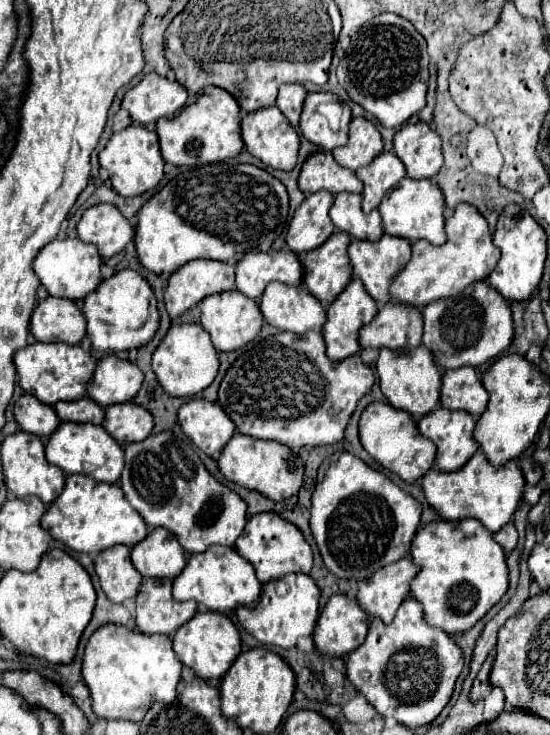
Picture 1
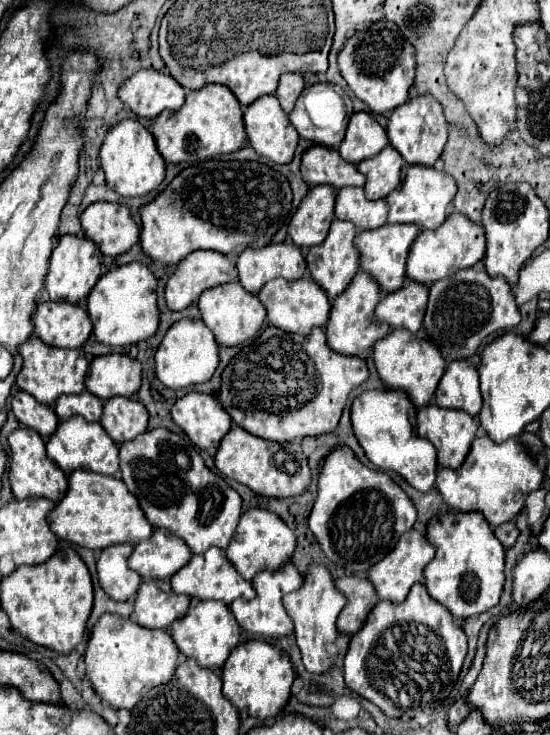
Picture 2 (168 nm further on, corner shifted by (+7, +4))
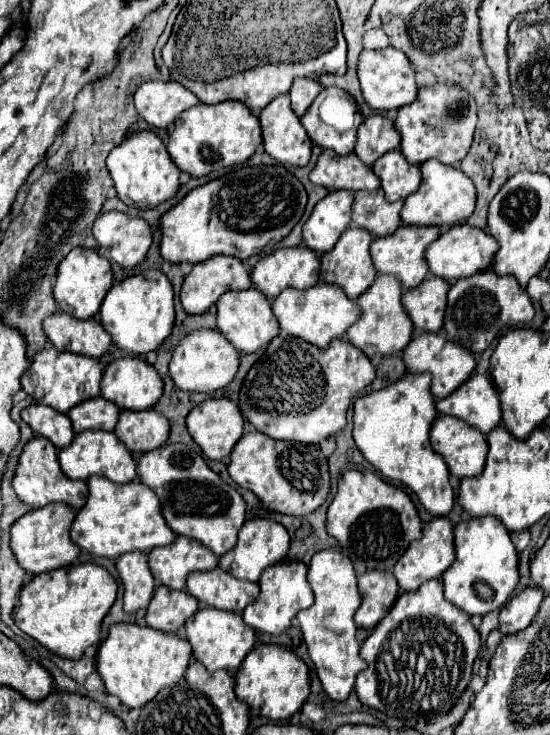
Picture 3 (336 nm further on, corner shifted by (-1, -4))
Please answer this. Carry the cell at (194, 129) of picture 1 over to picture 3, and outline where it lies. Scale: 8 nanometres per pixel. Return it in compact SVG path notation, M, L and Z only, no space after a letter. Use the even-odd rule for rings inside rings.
M228 100L212 106L198 104L186 110L174 124L174 130L168 140L168 152L182 172L200 178L220 168L246 162L248 158L252 158L252 154L260 144L262 144L262 132L254 112L240 102Z

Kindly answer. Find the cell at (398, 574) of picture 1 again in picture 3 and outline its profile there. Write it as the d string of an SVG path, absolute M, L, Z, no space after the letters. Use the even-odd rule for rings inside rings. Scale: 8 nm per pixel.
M434 518L424 526L424 534L420 540L414 540L408 550L404 552L404 556L396 562L394 566L394 576L400 584L402 592L414 592L420 584L432 580L432 578L440 578L446 568L456 560L454 554L454 524L448 518Z

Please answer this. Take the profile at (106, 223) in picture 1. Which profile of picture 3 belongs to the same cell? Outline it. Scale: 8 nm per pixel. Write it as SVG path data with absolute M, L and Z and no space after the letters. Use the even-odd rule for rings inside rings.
M118 210L100 214L96 218L94 236L100 250L106 250L108 258L122 268L138 266L152 246L152 230L148 222L126 216Z

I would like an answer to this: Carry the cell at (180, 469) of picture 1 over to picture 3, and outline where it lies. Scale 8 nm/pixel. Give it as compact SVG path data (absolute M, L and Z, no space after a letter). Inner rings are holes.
M166 444L142 456L138 462L140 480L150 486L162 504L162 516L168 526L182 536L202 542L216 556L224 556L236 544L238 532L246 520L244 498L208 468L204 458L186 444Z

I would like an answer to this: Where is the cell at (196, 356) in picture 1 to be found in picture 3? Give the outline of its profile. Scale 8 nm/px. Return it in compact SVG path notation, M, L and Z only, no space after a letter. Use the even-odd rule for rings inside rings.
M196 330L190 332L174 350L170 362L170 376L174 384L190 392L214 392L228 386L240 366L238 350L220 334L220 330Z

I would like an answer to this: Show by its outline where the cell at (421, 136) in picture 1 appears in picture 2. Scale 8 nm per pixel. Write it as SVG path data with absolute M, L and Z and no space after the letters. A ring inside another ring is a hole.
M416 96L392 112L392 116L388 118L386 134L390 144L400 152L400 156L408 164L434 166L434 162L442 154L448 136L448 126L442 114L442 106L436 104L432 96Z

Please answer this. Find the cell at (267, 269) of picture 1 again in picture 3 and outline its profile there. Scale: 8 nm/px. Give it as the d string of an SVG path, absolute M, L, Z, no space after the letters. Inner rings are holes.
M308 246L278 248L260 258L252 270L254 286L274 300L282 290L312 288L320 278L320 258Z

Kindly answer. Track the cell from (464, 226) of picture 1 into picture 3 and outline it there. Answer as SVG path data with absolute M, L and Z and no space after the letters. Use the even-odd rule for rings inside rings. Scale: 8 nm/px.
M456 224L448 232L440 234L440 238L428 246L426 260L434 276L446 278L448 282L456 282L460 278L468 278L468 276L474 276L476 272L486 270L492 264L498 248L500 246L496 244L496 238L486 230L472 228L468 224Z

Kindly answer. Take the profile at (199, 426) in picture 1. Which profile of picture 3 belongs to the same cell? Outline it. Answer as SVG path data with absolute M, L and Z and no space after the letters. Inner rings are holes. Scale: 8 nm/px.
M210 398L210 400L200 402L188 414L186 424L188 424L190 436L202 448L204 456L208 456L210 460L226 460L244 432L244 416L240 416L238 404L234 404L228 398Z

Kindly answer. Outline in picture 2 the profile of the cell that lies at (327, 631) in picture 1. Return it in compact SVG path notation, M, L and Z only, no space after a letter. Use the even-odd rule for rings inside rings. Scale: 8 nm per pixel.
M344 576L336 580L336 588L344 592L346 596L346 606L342 608L336 628L340 634L354 636L362 626L372 608L378 604L376 590L372 590L372 584L364 578L354 578L354 576Z

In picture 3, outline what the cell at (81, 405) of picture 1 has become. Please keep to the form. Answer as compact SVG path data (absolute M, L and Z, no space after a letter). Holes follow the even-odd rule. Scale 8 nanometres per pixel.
M98 396L92 400L84 400L82 404L76 404L76 408L68 412L68 416L72 420L74 432L84 432L90 428L114 430L120 416L120 408L114 402L108 402L102 396Z

